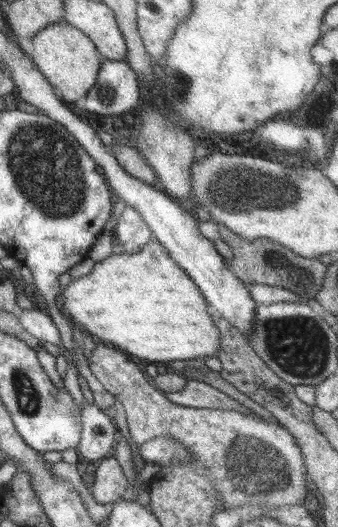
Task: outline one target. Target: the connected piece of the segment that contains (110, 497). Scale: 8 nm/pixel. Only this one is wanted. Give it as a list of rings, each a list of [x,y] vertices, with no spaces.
[[[109,457],[99,464],[91,492],[98,503],[115,503],[125,496],[129,486],[121,464]]]

